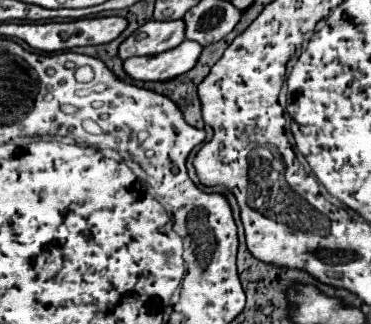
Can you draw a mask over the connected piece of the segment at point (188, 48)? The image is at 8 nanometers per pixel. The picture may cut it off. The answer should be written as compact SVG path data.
M190 39L174 49L152 57L130 57L124 61L124 71L138 81L168 81L196 67L202 47Z

